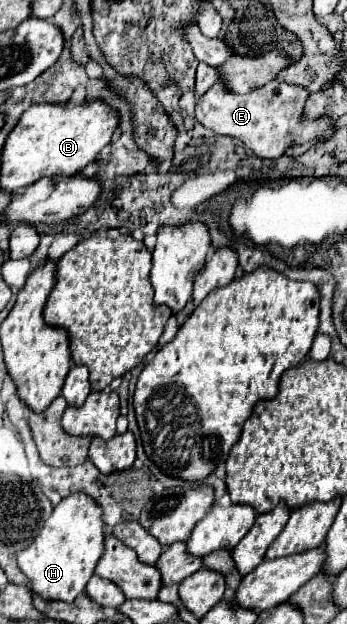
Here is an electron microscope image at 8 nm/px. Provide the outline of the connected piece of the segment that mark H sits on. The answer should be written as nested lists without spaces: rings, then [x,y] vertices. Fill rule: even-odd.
[[[75,493],[61,499],[35,541],[17,553],[19,569],[29,577],[31,591],[45,601],[75,601],[75,597],[85,591],[103,553],[103,525],[101,507],[89,495]]]

